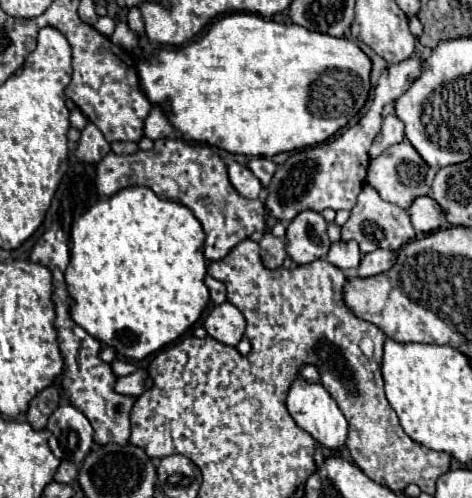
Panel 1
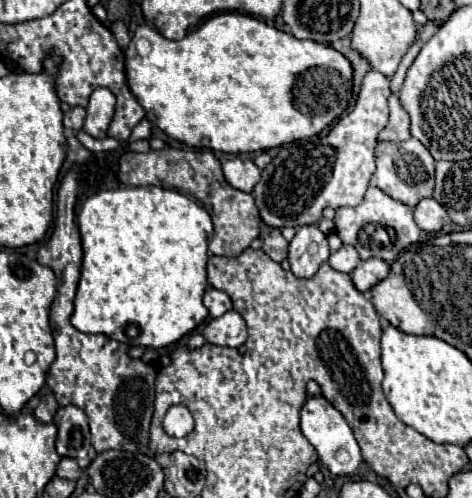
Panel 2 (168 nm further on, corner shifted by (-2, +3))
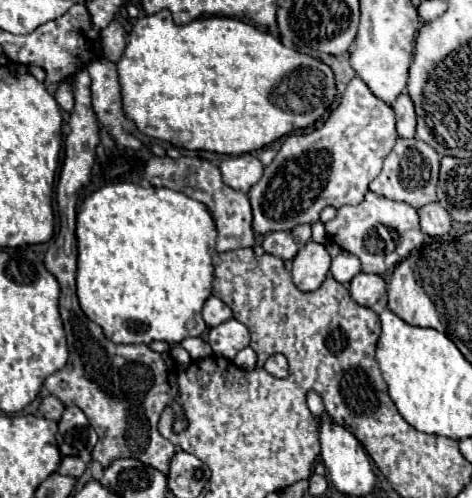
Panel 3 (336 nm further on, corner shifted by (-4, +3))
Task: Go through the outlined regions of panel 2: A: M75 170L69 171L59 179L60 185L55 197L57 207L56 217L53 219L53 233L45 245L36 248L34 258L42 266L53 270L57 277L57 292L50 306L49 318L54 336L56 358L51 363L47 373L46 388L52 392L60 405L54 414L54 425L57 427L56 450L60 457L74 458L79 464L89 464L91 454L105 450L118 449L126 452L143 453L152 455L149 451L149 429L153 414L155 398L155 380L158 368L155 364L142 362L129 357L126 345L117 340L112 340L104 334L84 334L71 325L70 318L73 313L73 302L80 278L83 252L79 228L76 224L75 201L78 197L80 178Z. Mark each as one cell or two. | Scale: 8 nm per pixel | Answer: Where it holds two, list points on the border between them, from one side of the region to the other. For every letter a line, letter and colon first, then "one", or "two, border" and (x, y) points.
A: two, border (60, 406), (67, 404), (76, 405), (85, 414), (89, 427), (90, 443), (93, 446)

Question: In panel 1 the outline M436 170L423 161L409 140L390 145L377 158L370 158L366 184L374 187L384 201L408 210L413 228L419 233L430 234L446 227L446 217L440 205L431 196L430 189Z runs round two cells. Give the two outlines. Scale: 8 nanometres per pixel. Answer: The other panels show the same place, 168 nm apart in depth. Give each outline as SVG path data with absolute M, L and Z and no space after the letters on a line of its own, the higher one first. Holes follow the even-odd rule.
M409 140L390 145L377 158L370 158L366 176L366 184L374 187L384 201L398 205L405 210L413 204L417 197L431 195L430 189L436 170L423 161L419 152L410 145Z
M431 195L417 197L408 210L413 228L419 233L430 234L446 227L446 217Z

